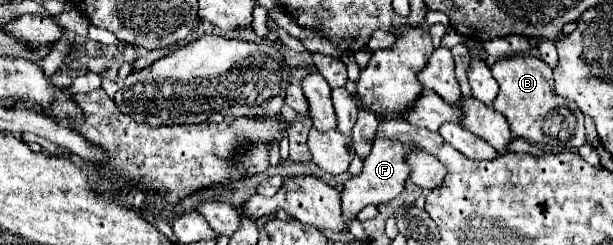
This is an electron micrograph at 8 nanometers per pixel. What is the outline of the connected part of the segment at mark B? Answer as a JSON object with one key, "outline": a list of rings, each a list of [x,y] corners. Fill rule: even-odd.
{"outline":[[[516,54],[498,60],[492,66],[492,76],[500,84],[500,92],[494,100],[494,110],[504,114],[514,136],[528,140],[530,144],[544,144],[550,148],[580,148],[590,144],[584,134],[584,114],[576,102],[570,102],[554,92],[552,68],[542,58],[532,54]]]}

